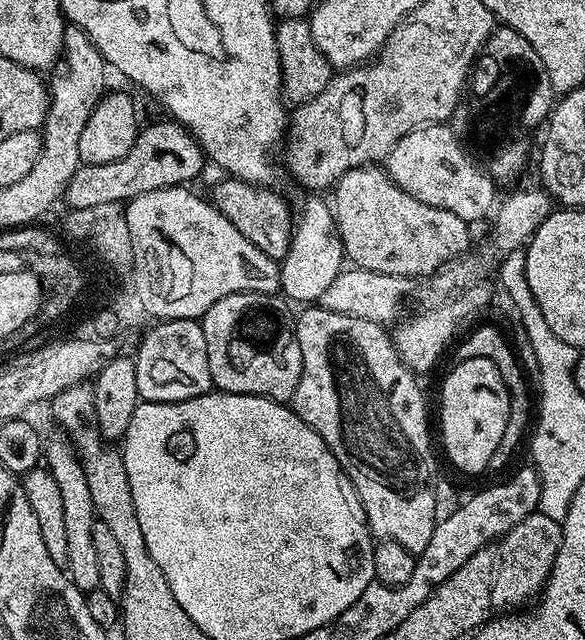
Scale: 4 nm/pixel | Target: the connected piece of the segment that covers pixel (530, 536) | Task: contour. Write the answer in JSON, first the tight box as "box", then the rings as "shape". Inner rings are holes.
{"box":[492,512,563,611],"shape":[[[541,512],[530,513],[510,529],[498,542],[501,567],[497,571],[497,583],[493,583],[492,606],[499,611],[515,611],[526,601],[534,602],[547,585],[551,568],[563,538],[562,524]]]}

